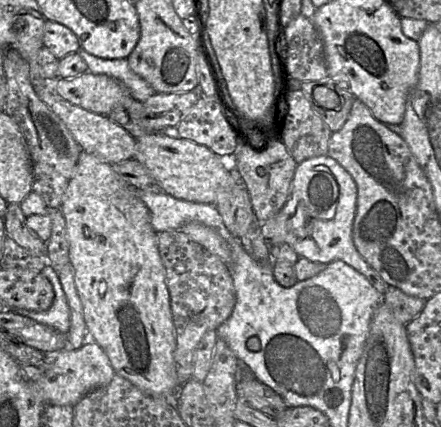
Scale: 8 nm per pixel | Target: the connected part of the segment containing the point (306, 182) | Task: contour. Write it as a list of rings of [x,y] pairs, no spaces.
[[[328,154],[297,164],[291,193],[281,210],[262,223],[262,235],[269,248],[288,244],[296,254],[310,262],[329,264],[343,261],[361,273],[373,288],[384,295],[388,285],[362,258],[352,240],[356,214],[357,185],[352,176]]]

